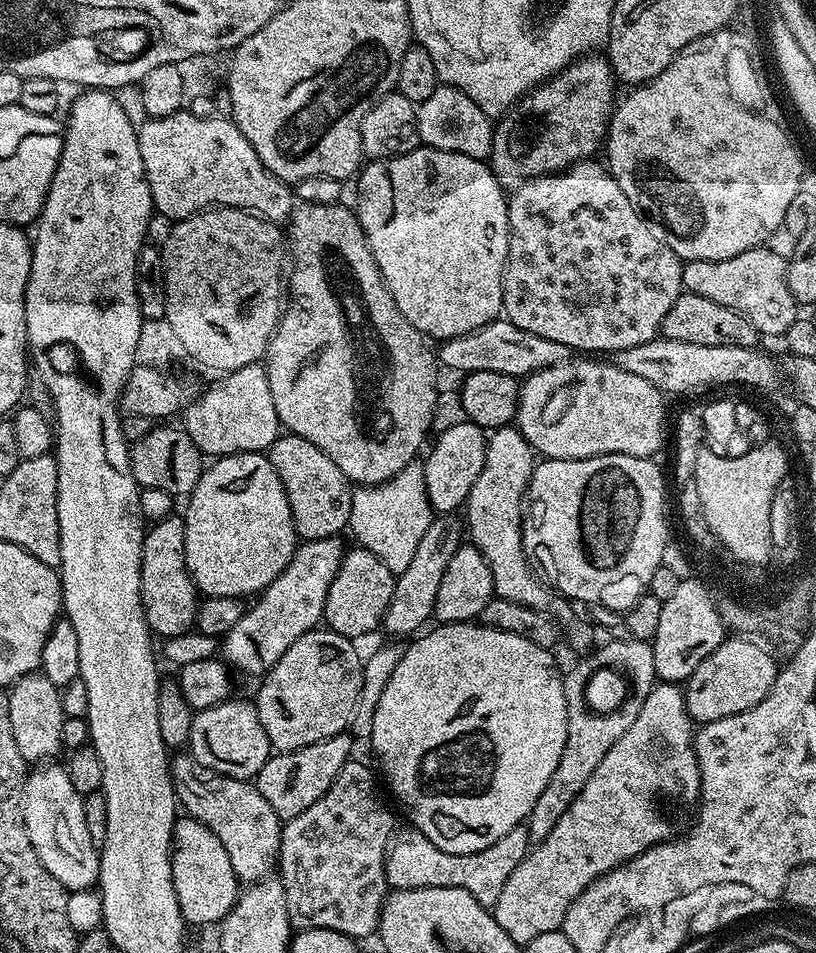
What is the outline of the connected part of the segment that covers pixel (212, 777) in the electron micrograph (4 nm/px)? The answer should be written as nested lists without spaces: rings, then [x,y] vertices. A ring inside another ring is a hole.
[[[191,754],[173,755],[170,760],[170,771],[179,807],[187,815],[202,822],[210,830],[214,830],[214,834],[218,834],[218,842],[222,842],[222,846],[226,846],[226,854],[230,854],[230,866],[234,866],[237,881],[255,882],[271,877],[277,867],[280,855],[282,821],[280,815],[274,810],[274,806],[270,806],[270,802],[266,802],[266,798],[262,798],[255,783],[244,778],[224,776],[220,772],[210,770],[199,764]]]

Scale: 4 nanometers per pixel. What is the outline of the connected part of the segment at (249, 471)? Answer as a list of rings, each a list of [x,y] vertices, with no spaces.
[[[236,452],[232,456],[222,456],[213,459],[205,467],[204,471],[200,473],[192,495],[187,497],[186,504],[188,504],[188,512],[185,511],[183,513],[184,529],[186,530],[184,561],[188,567],[189,574],[192,576],[192,581],[195,582],[197,589],[204,596],[217,596],[218,598],[234,598],[235,596],[241,598],[255,597],[263,592],[266,586],[270,586],[270,582],[274,582],[274,578],[278,578],[278,574],[282,574],[282,570],[286,570],[290,558],[296,553],[298,537],[294,530],[294,518],[290,510],[290,502],[286,498],[286,490],[278,478],[274,466],[269,462],[264,452]]]

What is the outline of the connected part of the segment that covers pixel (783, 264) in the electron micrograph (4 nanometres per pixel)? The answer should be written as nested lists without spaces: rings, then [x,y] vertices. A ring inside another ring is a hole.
[[[772,246],[742,250],[742,254],[734,254],[734,258],[687,261],[682,282],[684,292],[710,298],[710,302],[730,306],[730,310],[742,314],[761,337],[783,337],[784,332],[790,330],[790,322],[798,318],[798,305],[788,281],[788,260],[780,257]]]

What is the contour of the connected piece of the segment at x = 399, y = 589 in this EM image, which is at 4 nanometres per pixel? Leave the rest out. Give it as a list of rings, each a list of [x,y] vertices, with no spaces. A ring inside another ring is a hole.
[[[440,514],[435,517],[418,545],[418,551],[414,554],[410,567],[402,570],[402,574],[396,577],[394,594],[390,598],[390,606],[384,615],[383,631],[388,631],[389,637],[408,636],[419,633],[425,627],[424,623],[434,616],[434,598],[438,598],[438,586],[442,586],[442,578],[446,575],[446,566],[450,566],[450,558],[460,549],[466,536],[466,528],[463,523],[456,521],[452,514]]]

